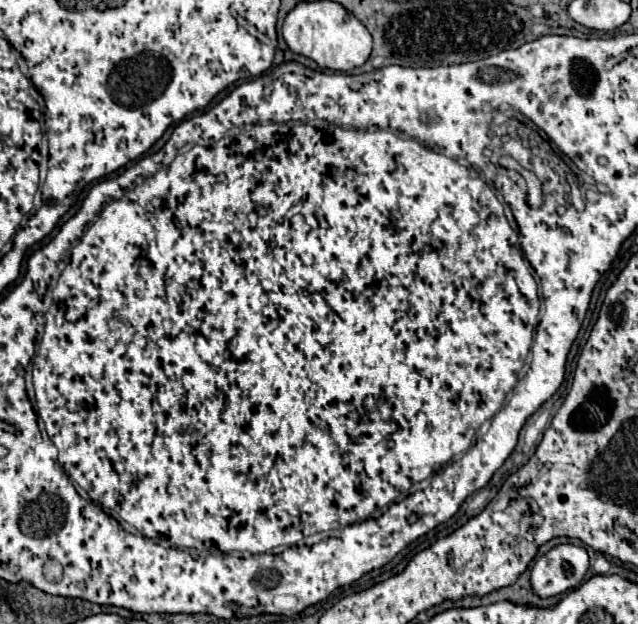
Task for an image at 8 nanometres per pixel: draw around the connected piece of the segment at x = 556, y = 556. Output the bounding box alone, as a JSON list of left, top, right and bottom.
[530,544,588,598]

